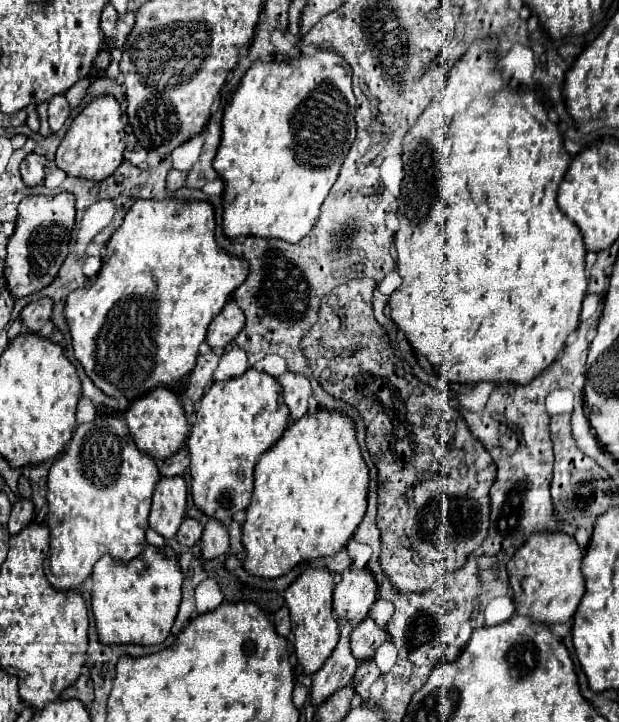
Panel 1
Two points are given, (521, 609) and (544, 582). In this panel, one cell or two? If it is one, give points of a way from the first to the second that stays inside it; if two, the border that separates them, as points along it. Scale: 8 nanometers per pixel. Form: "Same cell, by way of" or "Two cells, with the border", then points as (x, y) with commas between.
Same cell, by way of (528, 600), (539, 597)

